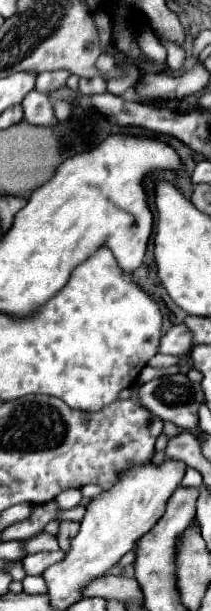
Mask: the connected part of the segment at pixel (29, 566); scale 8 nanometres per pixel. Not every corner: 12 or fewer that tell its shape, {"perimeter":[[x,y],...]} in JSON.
{"perimeter":[[35,553],[23,559],[27,575],[43,575],[43,571],[65,553]]}

